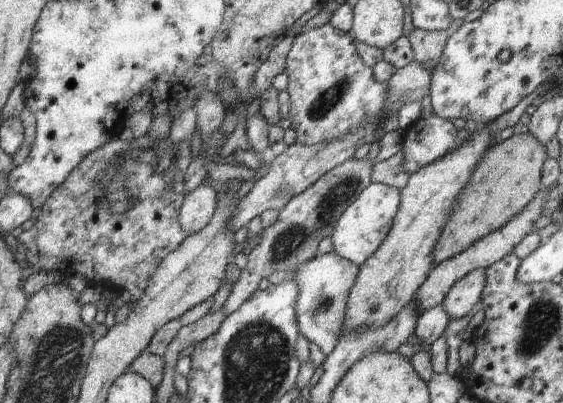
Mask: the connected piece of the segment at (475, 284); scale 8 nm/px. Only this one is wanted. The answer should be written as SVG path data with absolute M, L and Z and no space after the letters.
M477 269L461 277L445 295L441 303L450 319L460 319L472 311L472 307L480 301L485 284L483 269Z

